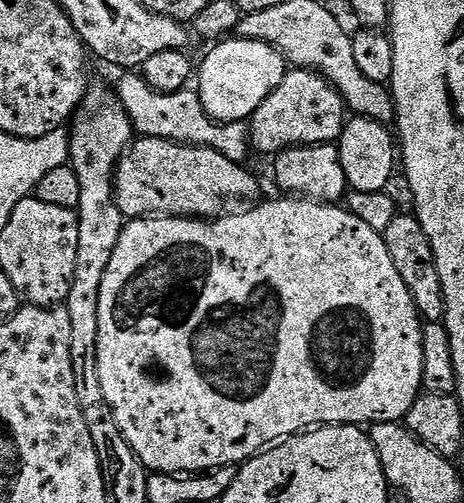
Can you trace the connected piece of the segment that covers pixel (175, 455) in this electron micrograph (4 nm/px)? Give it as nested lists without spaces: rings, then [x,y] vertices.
[[[281,195],[281,198],[279,198],[279,199],[278,199],[278,201],[265,201],[265,202],[263,202],[263,203],[262,203],[262,205],[257,205],[257,206],[256,206],[256,205],[257,205],[257,204],[254,204],[254,205],[253,205],[253,206],[252,206],[252,207],[245,207],[245,208],[242,208],[242,209],[245,209],[245,210],[243,210],[243,211],[242,211],[242,213],[233,213],[233,214],[231,214],[231,215],[230,215],[230,217],[225,217],[225,216],[226,216],[226,215],[221,215],[221,216],[218,216],[218,217],[217,217],[217,218],[216,218],[216,219],[194,219],[194,218],[192,218],[192,217],[158,217],[158,216],[156,216],[156,215],[150,215],[150,216],[148,216],[148,217],[142,217],[142,218],[140,218],[140,219],[133,219],[133,220],[130,220],[130,221],[129,221],[129,222],[128,222],[128,224],[126,224],[126,226],[125,226],[125,229],[124,229],[124,231],[122,231],[122,233],[121,233],[121,234],[120,234],[120,235],[119,235],[119,245],[118,245],[118,246],[117,246],[117,247],[115,247],[115,253],[114,253],[114,254],[113,254],[113,255],[111,255],[111,263],[107,263],[107,271],[106,271],[106,272],[105,272],[105,274],[104,274],[104,275],[103,275],[103,287],[99,287],[99,383],[103,383],[103,395],[107,395],[107,403],[111,403],[111,411],[115,411],[115,419],[116,419],[116,420],[117,420],[117,422],[118,422],[118,423],[119,423],[119,427],[120,427],[120,428],[121,428],[121,430],[122,430],[122,431],[123,431],[123,435],[124,435],[124,436],[125,436],[125,438],[126,438],[126,439],[127,439],[127,443],[128,443],[128,444],[129,444],[129,446],[131,446],[131,448],[132,448],[132,449],[133,449],[133,453],[134,453],[134,455],[135,455],[135,456],[136,456],[136,457],[137,457],[137,458],[139,458],[139,460],[140,460],[140,461],[141,461],[141,464],[142,464],[142,465],[144,465],[144,466],[145,466],[145,468],[146,468],[146,470],[149,470],[149,471],[152,471],[152,472],[154,472],[154,473],[204,473],[204,472],[206,472],[206,471],[208,471],[208,470],[210,470],[210,469],[218,469],[218,468],[219,468],[219,467],[227,467],[227,466],[228,466],[228,465],[231,465],[231,466],[234,466],[234,467],[237,467],[237,466],[240,466],[240,465],[241,465],[241,464],[242,464],[242,463],[244,463],[244,462],[246,462],[246,461],[248,461],[248,460],[249,460],[249,458],[250,458],[250,457],[255,457],[255,456],[257,456],[257,454],[258,454],[258,453],[260,453],[260,452],[262,452],[262,450],[264,450],[264,449],[265,449],[265,448],[266,448],[266,447],[272,447],[272,446],[274,446],[274,445],[276,445],[276,443],[277,443],[277,441],[278,441],[278,440],[279,440],[279,439],[283,439],[283,438],[284,438],[284,437],[286,437],[286,436],[287,436],[287,435],[295,435],[295,434],[296,434],[296,433],[304,433],[304,432],[306,432],[306,431],[308,431],[308,430],[310,430],[310,429],[316,429],[316,428],[318,428],[318,427],[320,427],[320,426],[323,426],[323,425],[360,425],[360,426],[362,426],[362,427],[372,427],[372,426],[375,426],[375,425],[377,425],[377,424],[379,424],[379,422],[380,422],[380,421],[391,421],[391,422],[394,422],[394,423],[397,423],[397,422],[400,422],[400,421],[401,421],[401,420],[402,420],[402,419],[403,419],[403,418],[405,418],[405,416],[406,416],[406,415],[407,415],[407,411],[411,411],[411,407],[412,407],[412,406],[413,406],[413,404],[414,404],[414,403],[415,403],[415,399],[416,399],[416,398],[417,398],[417,397],[420,397],[420,396],[421,396],[421,394],[422,394],[422,392],[423,392],[423,322],[422,322],[422,320],[421,320],[421,316],[420,316],[420,315],[419,315],[419,311],[418,311],[418,310],[417,310],[417,308],[416,308],[416,307],[415,307],[415,303],[414,303],[414,302],[413,302],[413,300],[412,300],[412,299],[411,299],[411,291],[407,291],[407,287],[406,287],[406,286],[405,286],[405,284],[404,284],[404,283],[403,283],[403,279],[402,279],[402,277],[400,277],[400,276],[399,276],[399,271],[395,271],[395,263],[394,263],[394,261],[392,261],[392,259],[391,259],[391,254],[390,254],[390,253],[389,253],[389,252],[388,252],[388,251],[387,251],[387,243],[386,243],[386,242],[385,242],[385,239],[384,239],[384,236],[382,236],[382,234],[380,234],[380,233],[376,233],[376,232],[375,232],[375,231],[371,231],[371,227],[367,227],[367,223],[363,223],[363,219],[359,219],[359,218],[358,218],[358,217],[356,217],[356,216],[355,216],[355,214],[353,214],[353,212],[351,212],[351,211],[350,211],[350,210],[349,210],[349,209],[346,209],[346,208],[344,208],[344,207],[342,207],[342,206],[341,206],[341,205],[340,205],[340,204],[337,204],[337,203],[326,203],[326,202],[324,202],[324,201],[311,201],[311,200],[308,200],[308,199],[306,199],[306,198],[304,198],[304,197],[298,197],[298,196],[296,196],[296,195]]]

